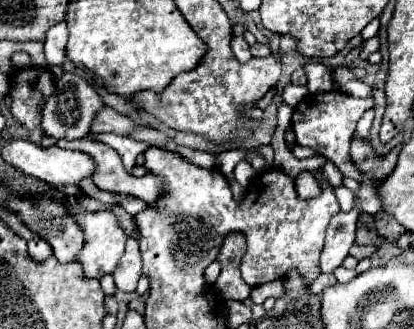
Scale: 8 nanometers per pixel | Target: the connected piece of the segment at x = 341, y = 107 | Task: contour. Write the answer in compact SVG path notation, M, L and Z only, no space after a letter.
M327 91L327 93L315 93L315 95L309 93L293 111L293 131L297 137L297 145L317 149L325 159L335 163L345 177L359 181L361 173L357 173L357 167L349 157L349 147L351 147L351 139L356 131L359 117L372 107L374 107L373 97L351 97L341 91Z

